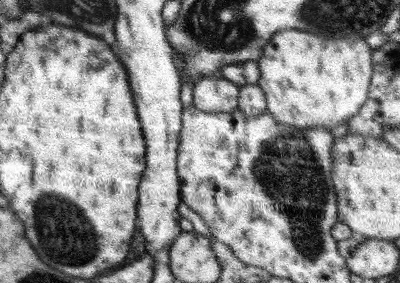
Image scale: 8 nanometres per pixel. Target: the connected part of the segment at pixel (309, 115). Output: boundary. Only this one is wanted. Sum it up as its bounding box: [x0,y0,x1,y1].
[256,30,374,132]

